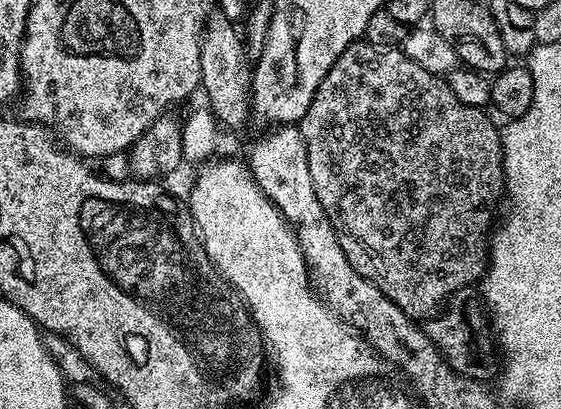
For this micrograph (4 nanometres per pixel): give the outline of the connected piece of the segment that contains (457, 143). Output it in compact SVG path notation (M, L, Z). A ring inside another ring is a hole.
M367 40L352 42L338 60L334 60L334 68L326 72L318 92L314 92L314 100L310 100L310 108L306 108L306 116L298 125L306 140L306 160L310 160L310 177L314 180L314 192L318 192L318 204L326 212L330 224L336 230L338 244L342 244L342 252L346 252L346 260L359 274L366 276L382 293L406 316L417 320L436 317L452 295L467 286L475 287L483 279L488 268L488 248L490 231L494 222L492 217L496 209L501 209L502 199L506 194L504 181L504 144L501 131L487 118L487 113L478 108L470 108L470 104L462 104L454 92L450 92L447 81L441 75L426 72L419 64L414 64L403 49L395 46L375 46Z

